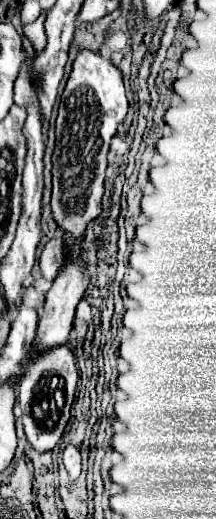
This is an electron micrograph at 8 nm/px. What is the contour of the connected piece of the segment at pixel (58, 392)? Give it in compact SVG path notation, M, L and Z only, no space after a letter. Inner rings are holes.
M68 344L54 348L52 352L48 352L48 356L36 356L36 360L32 360L32 364L28 366L28 372L24 374L24 380L18 388L18 404L22 408L26 438L36 452L42 454L52 452L58 446L62 432L70 420L70 406L74 400L76 384L78 384L78 368ZM60 404L68 408L60 410Z

